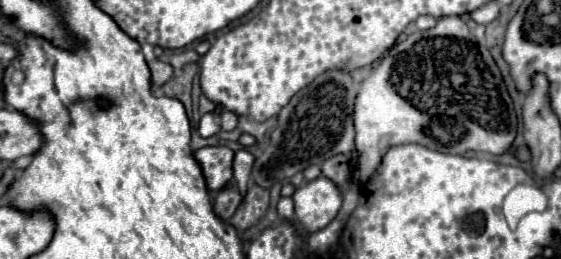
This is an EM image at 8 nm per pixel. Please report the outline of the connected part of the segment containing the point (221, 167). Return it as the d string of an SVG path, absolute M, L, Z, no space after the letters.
M225 145L195 151L195 159L201 165L209 191L221 191L233 181L233 155L235 153Z

